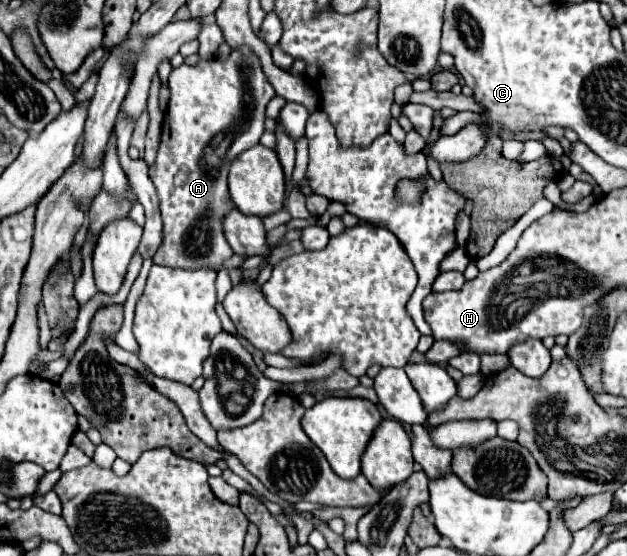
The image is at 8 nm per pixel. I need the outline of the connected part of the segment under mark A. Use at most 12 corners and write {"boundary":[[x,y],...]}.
{"boundary":[[248,46],[170,74],[154,262],[220,268],[228,168],[276,96]]}

